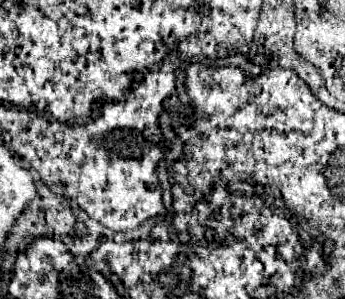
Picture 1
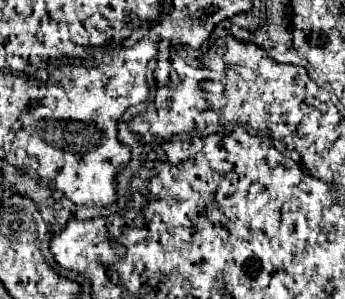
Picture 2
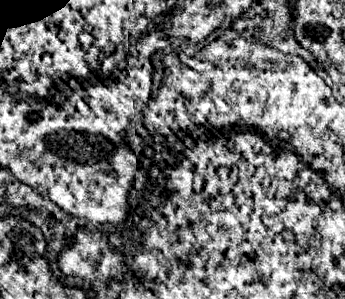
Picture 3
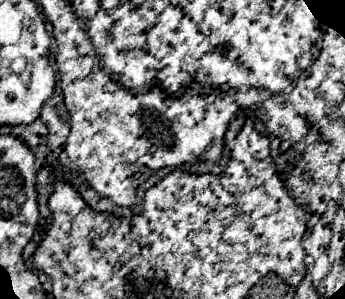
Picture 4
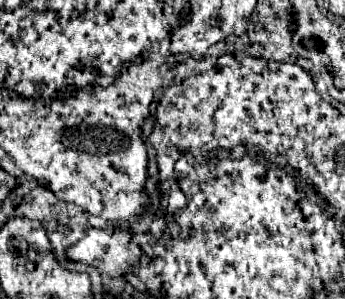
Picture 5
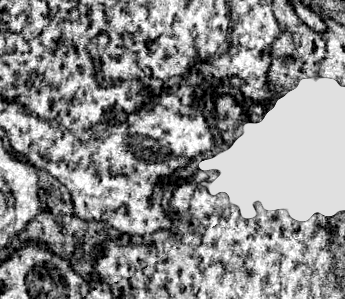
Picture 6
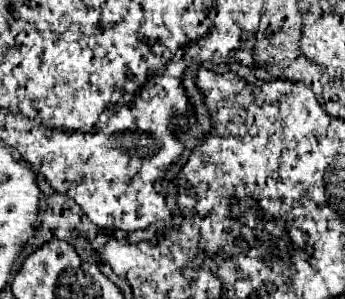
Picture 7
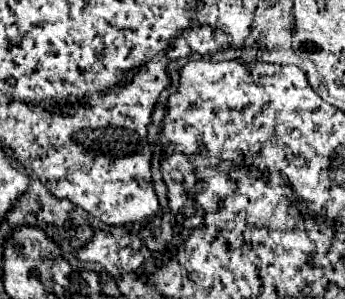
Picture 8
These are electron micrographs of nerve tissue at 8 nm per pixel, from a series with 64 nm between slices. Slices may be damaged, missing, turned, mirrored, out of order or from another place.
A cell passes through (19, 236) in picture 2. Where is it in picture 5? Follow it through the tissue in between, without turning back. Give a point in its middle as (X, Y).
(26, 261)

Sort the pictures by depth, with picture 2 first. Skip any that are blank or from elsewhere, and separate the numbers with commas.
2, 3, 5, 8, 1, 7, 4, 6

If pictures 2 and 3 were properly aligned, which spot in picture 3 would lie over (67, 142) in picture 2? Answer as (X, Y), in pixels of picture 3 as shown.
(66, 152)

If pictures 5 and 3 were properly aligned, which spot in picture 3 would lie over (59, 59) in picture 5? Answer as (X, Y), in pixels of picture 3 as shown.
(58, 69)

